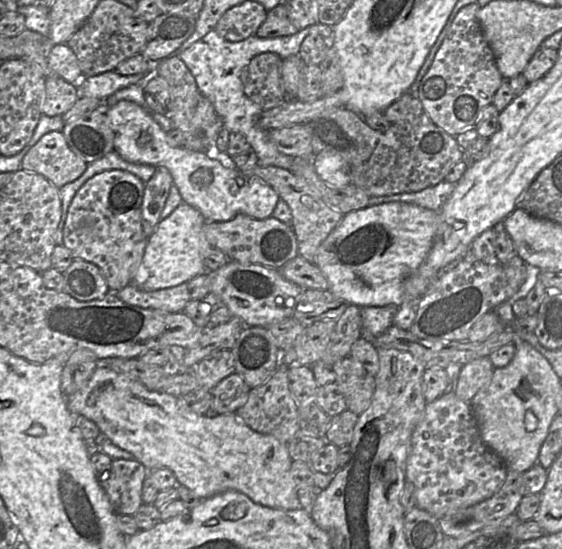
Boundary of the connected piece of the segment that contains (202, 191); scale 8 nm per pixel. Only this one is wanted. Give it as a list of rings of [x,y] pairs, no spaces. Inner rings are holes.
[[[120,100],[104,109],[114,135],[114,151],[128,162],[168,169],[183,202],[196,208],[206,222],[225,222],[238,214],[254,219],[272,215],[280,199],[260,177],[243,173],[221,159],[211,159],[204,152],[171,147],[166,141],[166,132],[152,118],[151,112],[132,101]],[[202,171],[208,175],[203,176]]]

